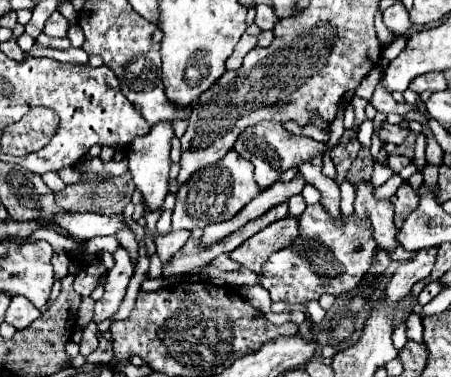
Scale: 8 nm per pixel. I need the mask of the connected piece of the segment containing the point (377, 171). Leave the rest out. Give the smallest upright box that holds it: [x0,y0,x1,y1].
[370,161,394,188]

